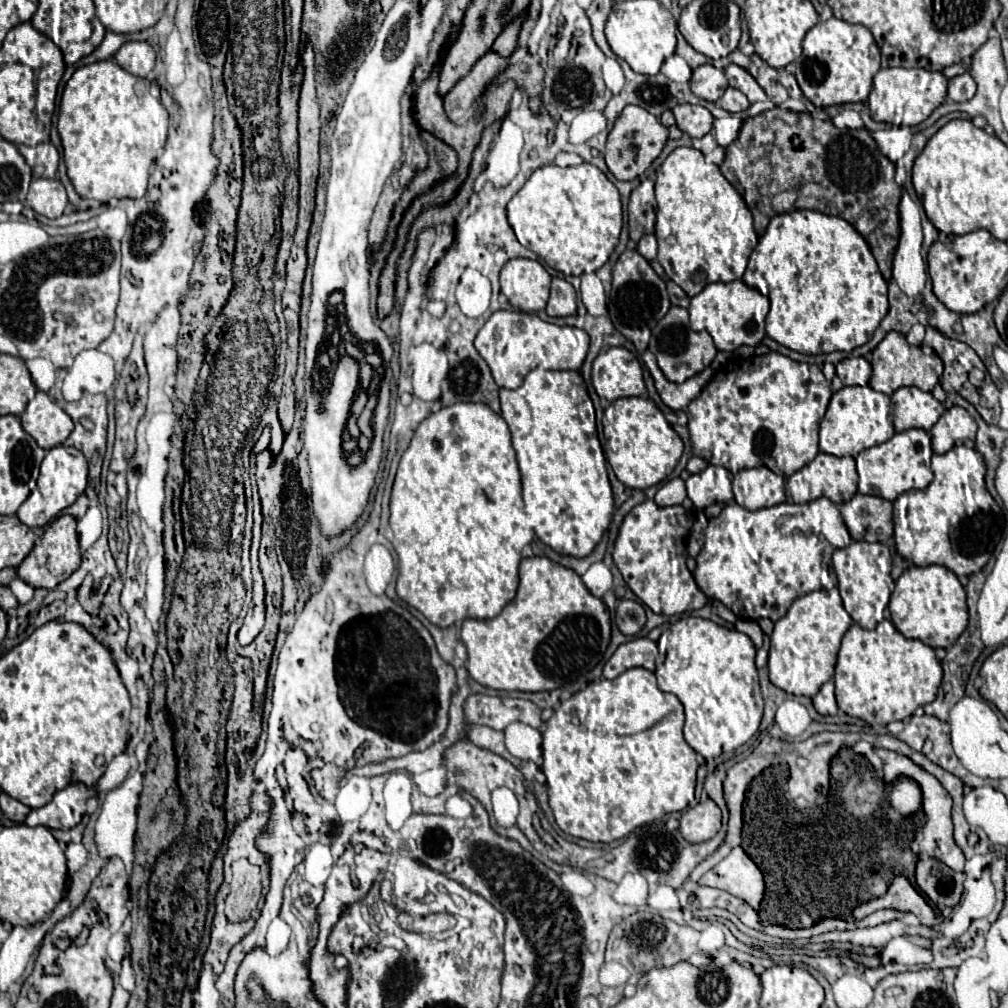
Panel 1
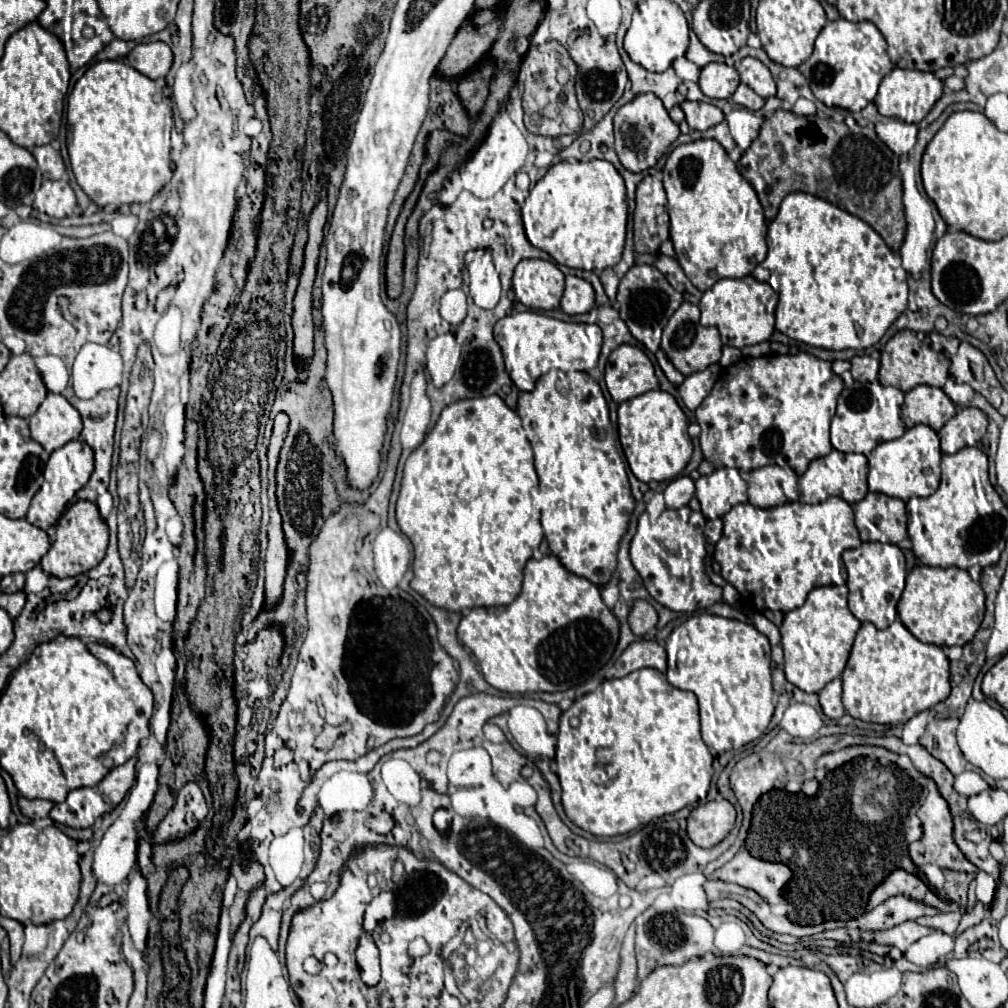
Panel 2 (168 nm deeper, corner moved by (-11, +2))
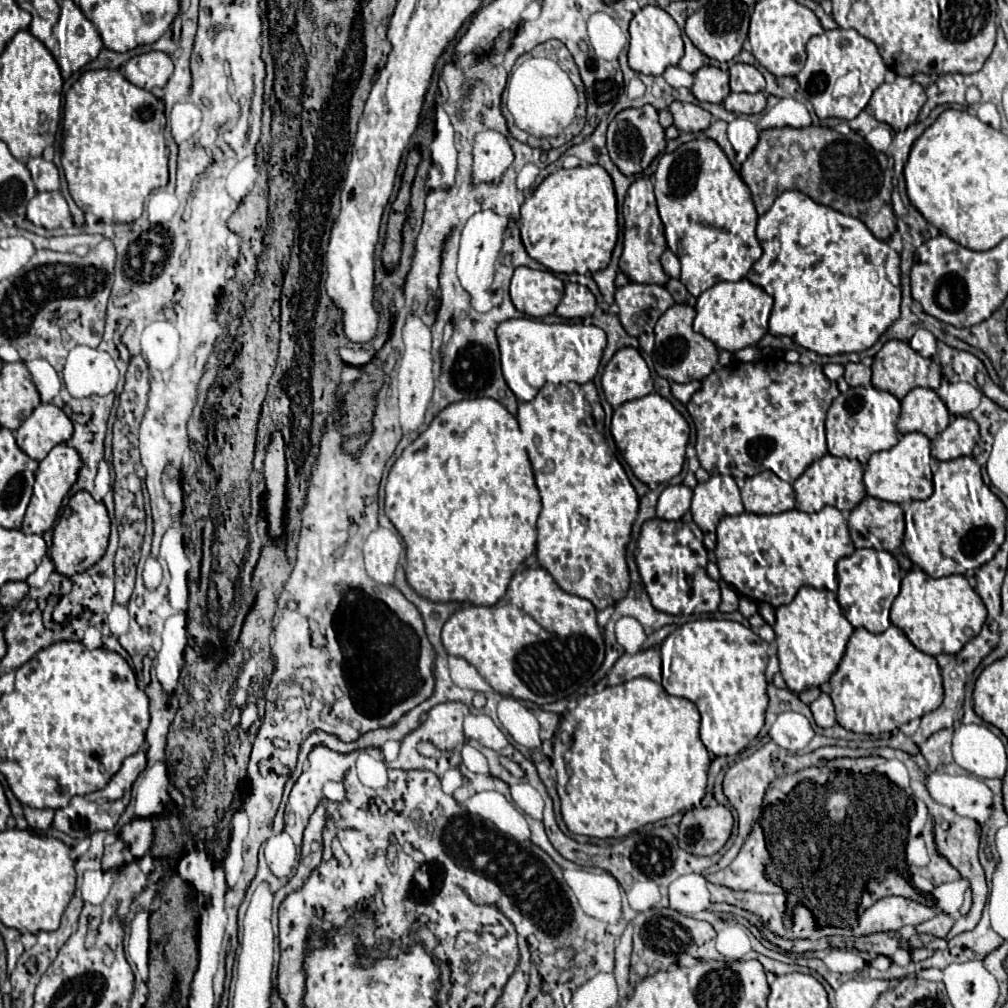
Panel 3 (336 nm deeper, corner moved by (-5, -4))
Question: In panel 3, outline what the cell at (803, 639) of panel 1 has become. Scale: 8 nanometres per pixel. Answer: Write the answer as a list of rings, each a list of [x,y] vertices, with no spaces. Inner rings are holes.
[[[802,586],[790,604],[776,608],[776,622],[774,622],[776,642],[778,642],[778,660],[780,660],[780,674],[790,690],[802,692],[808,686],[822,686],[830,680],[836,672],[846,642],[852,636],[854,628],[844,618],[838,598],[834,592],[812,586]]]

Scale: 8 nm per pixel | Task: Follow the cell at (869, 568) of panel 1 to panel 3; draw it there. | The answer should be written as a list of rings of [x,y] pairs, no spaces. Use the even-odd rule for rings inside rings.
[[[856,550],[852,556],[838,560],[838,604],[854,628],[866,628],[872,634],[884,632],[890,625],[890,609],[900,592],[900,566],[886,550]]]

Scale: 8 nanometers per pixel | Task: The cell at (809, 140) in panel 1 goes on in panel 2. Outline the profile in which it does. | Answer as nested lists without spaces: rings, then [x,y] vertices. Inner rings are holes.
[[[776,110],[766,116],[758,138],[742,154],[738,170],[754,186],[768,222],[776,218],[784,196],[792,192],[806,192],[824,198],[830,204],[836,204],[838,208],[870,224],[884,238],[888,248],[892,248],[892,252],[898,252],[900,244],[904,242],[906,218],[902,204],[902,178],[898,170],[898,156],[878,138],[878,134],[874,132],[874,124],[868,124],[864,128],[852,126],[850,130],[844,122],[834,122],[832,118],[826,120],[818,116],[796,116],[788,110]]]

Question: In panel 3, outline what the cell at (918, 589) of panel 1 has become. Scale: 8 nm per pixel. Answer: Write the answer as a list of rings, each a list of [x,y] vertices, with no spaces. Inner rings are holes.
[[[912,568],[902,578],[900,594],[896,596],[890,610],[890,622],[904,630],[908,640],[918,650],[930,656],[960,652],[972,636],[980,634],[984,620],[984,602],[964,576],[952,574],[944,578],[926,578],[926,572],[922,572],[920,568]]]

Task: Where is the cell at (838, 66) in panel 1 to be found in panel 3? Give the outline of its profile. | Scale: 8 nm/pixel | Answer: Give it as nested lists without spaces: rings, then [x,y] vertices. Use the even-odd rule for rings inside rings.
[[[826,30],[820,36],[814,36],[806,44],[808,60],[804,68],[798,72],[798,84],[800,84],[800,96],[812,102],[814,112],[820,120],[824,118],[842,118],[842,120],[852,120],[856,118],[868,104],[872,92],[884,82],[886,76],[886,64],[882,62],[882,56],[878,54],[878,48],[874,42],[868,38],[860,36],[856,30]],[[850,70],[860,70],[860,90],[854,96],[840,96],[832,98],[834,84],[840,76],[846,76]]]

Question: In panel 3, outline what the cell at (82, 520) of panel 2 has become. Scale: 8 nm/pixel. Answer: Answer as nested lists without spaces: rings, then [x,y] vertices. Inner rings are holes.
[[[86,490],[76,492],[64,506],[54,526],[52,560],[56,564],[56,572],[64,576],[74,576],[94,566],[106,552],[108,536],[110,536],[110,516],[108,516],[106,506],[102,502],[96,502]]]

